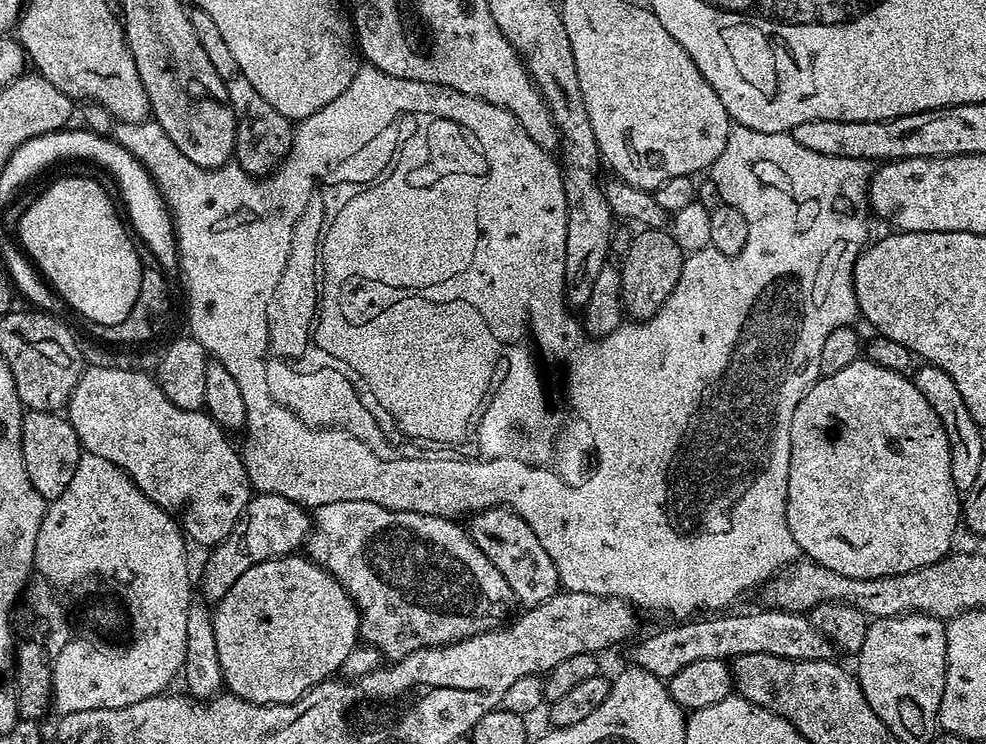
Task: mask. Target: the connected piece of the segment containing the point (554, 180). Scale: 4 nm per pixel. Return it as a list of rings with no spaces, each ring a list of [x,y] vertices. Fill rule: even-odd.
[[[364,66],[357,71],[354,82],[350,82],[350,86],[346,90],[342,90],[342,94],[338,94],[338,98],[334,98],[334,102],[328,103],[327,106],[322,106],[322,110],[310,114],[306,119],[299,121],[295,125],[292,133],[292,148],[289,150],[287,158],[281,164],[276,165],[275,169],[269,172],[268,175],[262,177],[251,176],[248,172],[242,171],[240,165],[235,162],[229,162],[222,168],[203,168],[194,162],[190,162],[190,158],[186,158],[186,154],[182,154],[182,150],[178,150],[178,146],[174,146],[174,142],[170,142],[166,130],[162,130],[162,126],[152,118],[142,120],[139,124],[117,123],[115,125],[114,139],[126,150],[130,150],[130,154],[134,154],[134,158],[138,158],[138,162],[142,162],[142,166],[152,175],[153,182],[158,186],[166,206],[172,213],[172,223],[176,226],[178,272],[179,275],[184,275],[184,292],[188,295],[189,329],[187,328],[187,331],[192,339],[198,341],[204,347],[204,351],[208,353],[211,359],[222,362],[222,366],[226,366],[226,370],[230,370],[230,378],[234,378],[234,382],[238,382],[238,390],[242,394],[244,404],[252,404],[252,421],[246,425],[248,441],[245,442],[244,448],[242,444],[242,455],[244,458],[244,469],[247,472],[256,472],[256,480],[252,483],[252,487],[257,493],[269,492],[270,494],[278,494],[282,498],[290,498],[296,504],[304,505],[309,510],[315,510],[330,502],[358,502],[361,500],[362,502],[374,502],[378,506],[389,508],[395,512],[417,512],[427,516],[447,516],[449,518],[461,518],[460,516],[464,515],[464,517],[467,517],[469,514],[482,512],[485,508],[507,506],[512,511],[517,512],[528,523],[530,530],[536,531],[538,542],[542,542],[542,546],[546,546],[546,554],[550,554],[550,558],[558,570],[560,583],[567,591],[581,592],[582,594],[598,594],[599,596],[616,596],[619,600],[628,601],[633,608],[641,613],[657,612],[660,616],[676,616],[672,618],[692,618],[697,614],[707,613],[709,610],[727,609],[724,607],[727,604],[734,603],[743,592],[748,592],[751,588],[758,587],[757,589],[759,589],[761,586],[767,585],[768,581],[777,572],[784,571],[789,564],[793,563],[801,555],[800,547],[794,542],[794,534],[790,534],[790,522],[786,522],[786,490],[790,482],[790,422],[794,422],[794,410],[798,410],[798,402],[802,402],[802,398],[816,385],[817,380],[822,375],[820,359],[822,358],[822,345],[826,343],[826,338],[836,328],[846,328],[855,325],[857,323],[855,320],[858,320],[856,291],[852,285],[852,266],[856,263],[856,259],[860,257],[862,249],[870,240],[870,235],[868,236],[868,216],[870,217],[870,203],[868,200],[869,161],[855,160],[854,158],[838,158],[830,154],[814,154],[814,150],[806,150],[806,146],[800,146],[798,142],[794,142],[791,134],[786,132],[762,134],[762,130],[750,130],[749,128],[741,128],[739,126],[733,127],[728,133],[726,146],[722,150],[722,154],[718,154],[718,158],[711,166],[710,175],[712,175],[712,184],[716,187],[716,192],[720,195],[719,199],[723,203],[747,210],[746,226],[750,226],[750,234],[748,235],[746,246],[742,246],[742,250],[737,256],[727,256],[711,246],[685,255],[684,269],[680,275],[678,286],[674,286],[668,301],[650,319],[621,323],[620,327],[613,330],[611,334],[593,339],[591,342],[588,342],[592,344],[586,345],[585,348],[573,348],[568,338],[578,334],[581,335],[582,324],[577,317],[575,320],[571,316],[573,313],[564,299],[564,259],[566,258],[568,207],[566,206],[562,169],[559,163],[554,162],[553,153],[549,149],[538,146],[538,142],[534,142],[534,138],[530,138],[530,134],[526,134],[526,130],[522,130],[522,126],[518,122],[518,118],[514,118],[514,114],[510,114],[490,102],[479,100],[478,98],[470,98],[453,88],[444,88],[441,84],[427,84],[426,82],[394,78],[390,74],[379,72],[377,68]],[[394,108],[396,110],[412,110],[416,118],[422,116],[422,118],[418,118],[420,122],[432,124],[432,128],[428,128],[430,130],[428,132],[428,142],[430,142],[430,150],[432,150],[430,160],[420,160],[420,162],[416,162],[416,160],[396,160],[392,155],[378,150],[381,144],[371,140],[372,132],[380,132],[380,128],[384,128],[384,124],[388,124],[388,120],[392,120]],[[462,128],[465,128],[476,139],[476,144],[480,148],[472,142],[471,138],[465,134]],[[288,192],[304,192],[304,204],[288,204],[288,200],[300,200],[300,196],[288,196]],[[300,208],[308,208],[308,220],[304,220],[304,224],[300,224],[300,232],[296,232],[296,252],[292,252],[292,268],[288,268],[288,276],[284,276],[284,284],[280,284],[280,292],[276,292],[276,304],[272,304],[272,332],[276,332],[276,344],[280,344],[280,356],[284,356],[284,364],[288,364],[288,368],[308,368],[308,372],[316,372],[316,376],[324,376],[324,368],[328,368],[328,376],[337,376],[345,385],[353,384],[361,392],[361,406],[376,419],[377,426],[396,444],[402,443],[403,440],[409,440],[414,447],[420,448],[420,456],[424,460],[383,460],[374,449],[367,448],[356,436],[348,437],[347,431],[344,430],[340,432],[315,432],[313,434],[304,428],[300,428],[300,424],[296,424],[296,420],[292,420],[292,416],[288,416],[288,412],[280,412],[280,408],[276,408],[273,406],[272,400],[268,400],[266,389],[264,389],[264,368],[260,368],[260,356],[264,356],[264,311],[266,310],[264,300],[268,300],[268,291],[272,289],[272,284],[276,284],[276,276],[280,276],[280,268],[284,268],[284,251],[288,249],[288,232],[292,232],[292,220],[296,220],[296,215],[300,213]],[[533,324],[543,324],[544,329],[542,334],[552,334],[556,338],[558,350],[562,350],[560,356],[550,358],[542,353],[541,348],[538,346],[538,337],[532,333]],[[460,462],[468,462],[468,472],[460,472]]]

